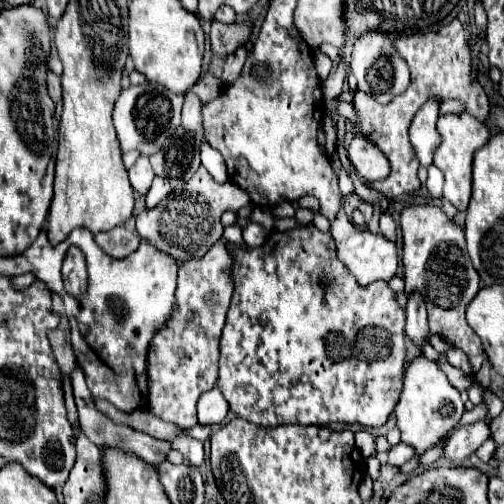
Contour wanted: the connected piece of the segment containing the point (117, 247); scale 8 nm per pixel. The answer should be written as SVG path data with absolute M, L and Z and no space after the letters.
M120 229L120 235L98 235L94 237L96 243L114 259L124 259L128 257L130 253L134 253L140 245L140 239L130 233L128 229Z

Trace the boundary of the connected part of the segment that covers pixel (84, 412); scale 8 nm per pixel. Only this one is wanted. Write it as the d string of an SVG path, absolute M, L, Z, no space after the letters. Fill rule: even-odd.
M76 369L72 373L72 389L74 389L74 399L76 399L76 405L78 405L78 413L80 413L80 427L82 431L86 433L86 437L98 445L98 447L116 447L116 449L122 449L124 453L132 453L136 457L140 457L142 461L146 461L148 465L158 465L158 461L164 461L166 459L166 453L170 451L170 443L162 441L162 439L156 439L156 437L150 437L142 431L134 431L132 427L124 425L124 423L114 423L108 415L104 415L96 403L94 403L94 397L90 397L90 391L86 387L86 381L82 377L82 371Z

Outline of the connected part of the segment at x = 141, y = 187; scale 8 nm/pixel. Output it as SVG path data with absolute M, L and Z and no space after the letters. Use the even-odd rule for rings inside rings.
M140 155L138 161L128 169L128 173L130 173L130 185L134 187L134 191L144 195L150 189L150 181L154 179L154 171L148 157Z

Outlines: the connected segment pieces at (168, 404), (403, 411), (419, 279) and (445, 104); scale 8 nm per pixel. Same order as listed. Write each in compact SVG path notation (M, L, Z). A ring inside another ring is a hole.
M216 243L200 259L180 265L176 309L168 325L154 333L148 351L148 409L176 427L190 429L196 421L198 397L216 385L218 341L232 297L230 253L224 243Z
M418 357L412 363L408 363L404 373L404 389L400 395L400 401L396 405L396 419L398 427L402 431L402 443L414 445L416 453L422 455L430 447L438 445L442 439L448 437L448 433L458 425L464 403L460 399L458 389L450 385L444 371L438 367L436 361L430 361L426 357Z
M434 205L406 207L400 215L400 229L404 237L402 261L406 293L422 295L428 309L430 331L442 335L454 347L460 347L468 355L472 371L478 373L484 361L484 349L480 337L466 321L466 307L480 289L480 277L466 253L464 231Z
M448 99L446 101L443 101L440 105L440 111L439 115L443 115L446 113L462 113L464 112L464 105L463 103L458 99Z

